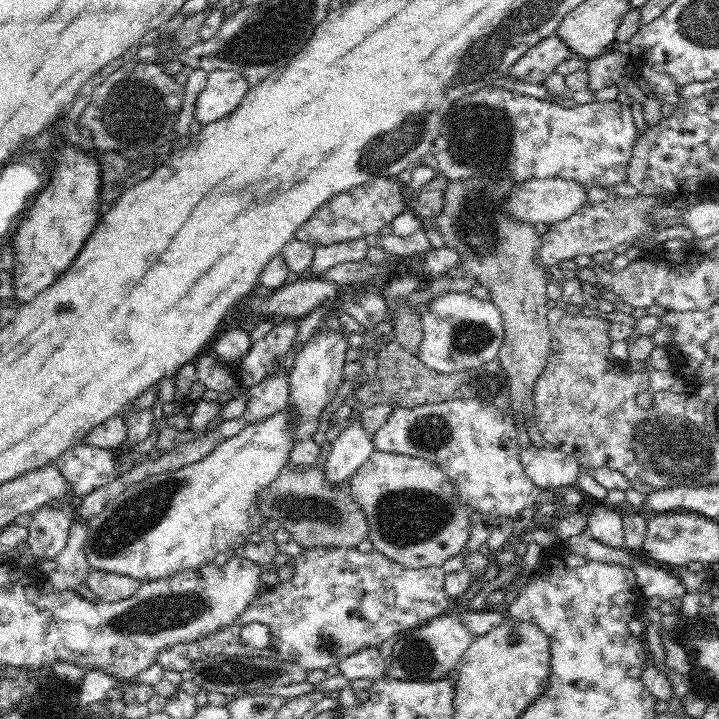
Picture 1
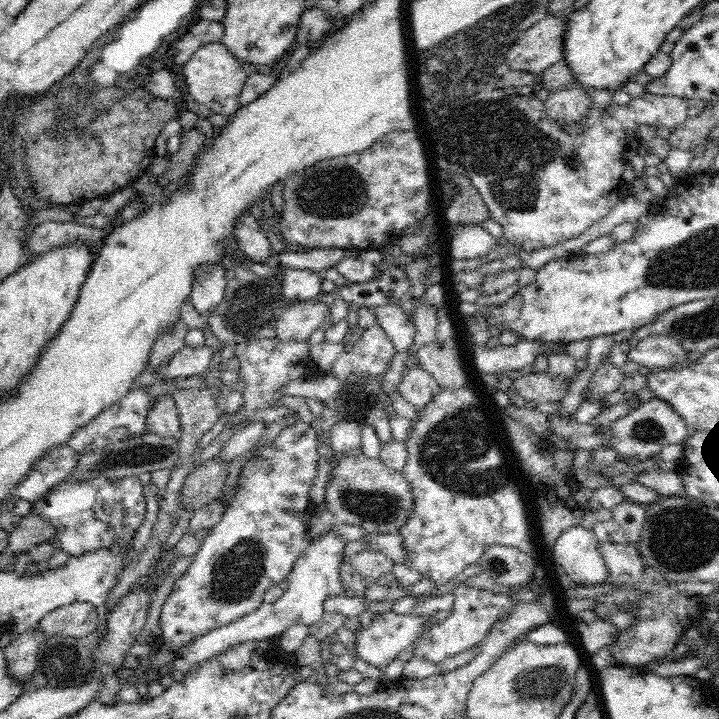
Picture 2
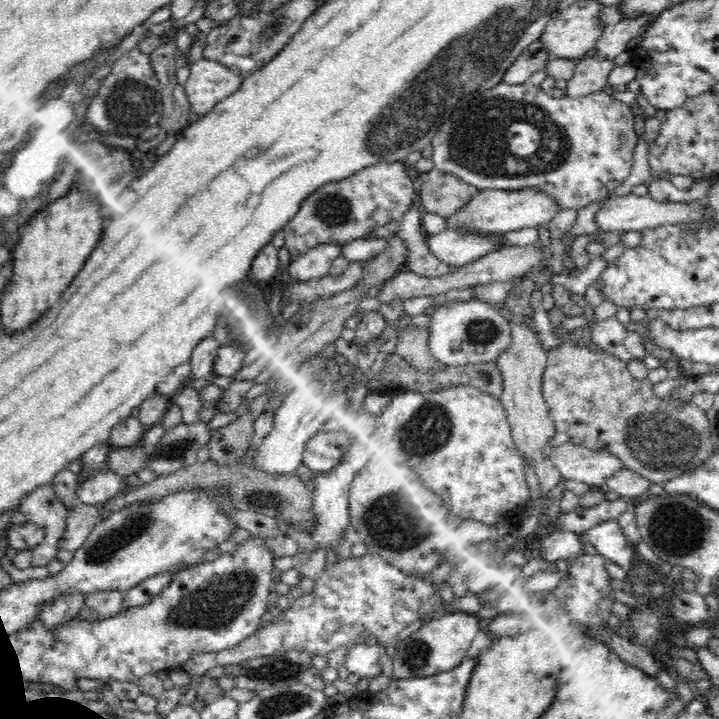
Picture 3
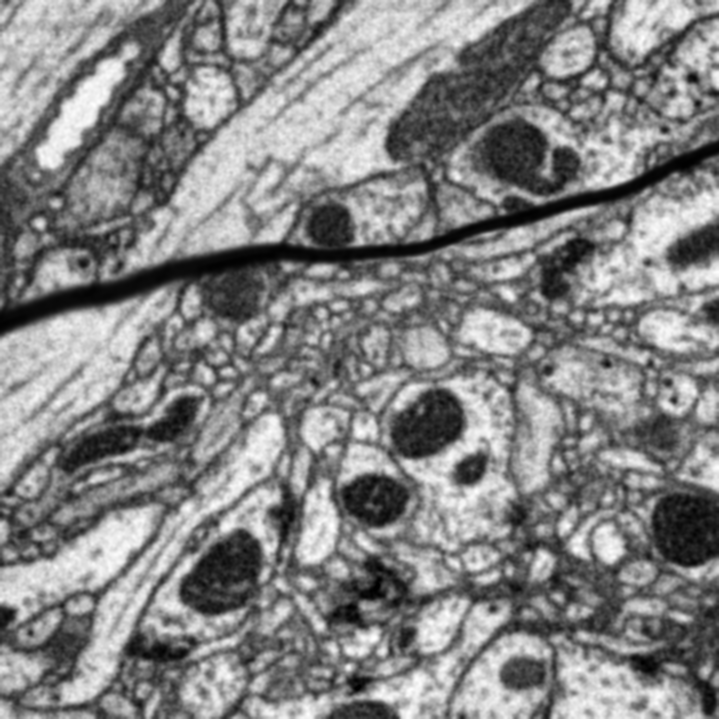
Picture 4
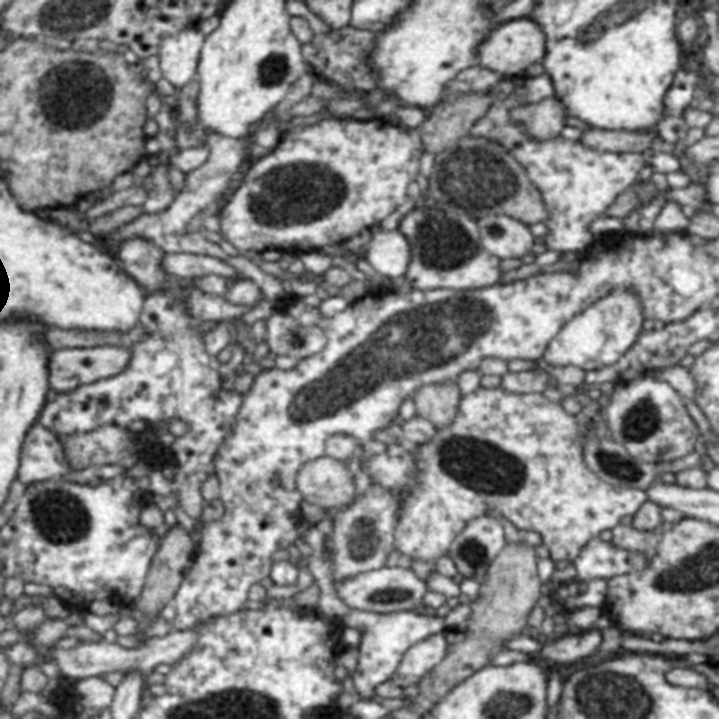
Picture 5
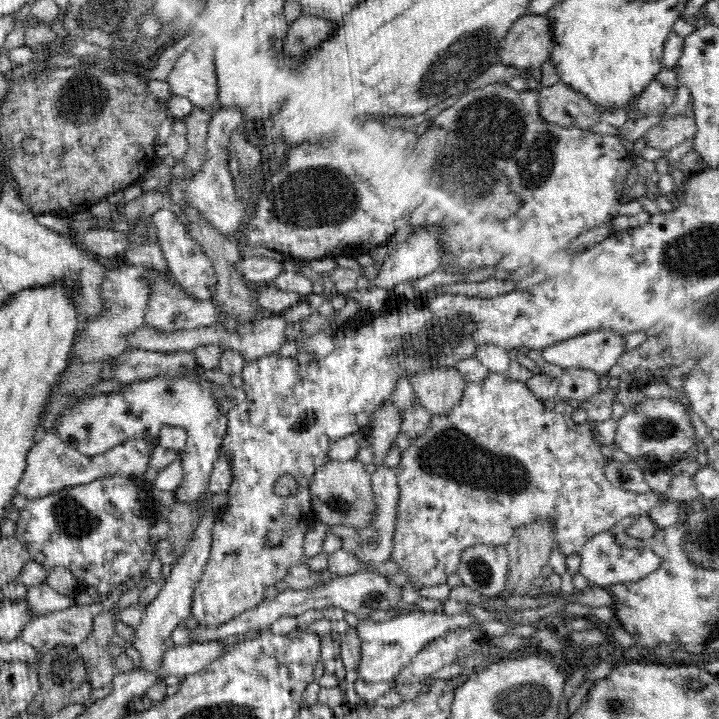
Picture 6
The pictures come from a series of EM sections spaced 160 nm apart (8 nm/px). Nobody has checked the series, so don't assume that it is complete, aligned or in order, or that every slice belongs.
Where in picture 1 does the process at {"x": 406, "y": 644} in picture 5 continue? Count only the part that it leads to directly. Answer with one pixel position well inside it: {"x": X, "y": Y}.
{"x": 369, "y": 664}

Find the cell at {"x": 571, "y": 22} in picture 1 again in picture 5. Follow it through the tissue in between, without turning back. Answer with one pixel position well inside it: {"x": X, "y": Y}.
{"x": 510, "y": 49}

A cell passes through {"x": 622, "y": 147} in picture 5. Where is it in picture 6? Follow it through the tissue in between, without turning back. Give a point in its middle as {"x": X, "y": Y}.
{"x": 679, "y": 130}

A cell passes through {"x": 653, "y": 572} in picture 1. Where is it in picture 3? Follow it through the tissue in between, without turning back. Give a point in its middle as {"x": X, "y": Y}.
{"x": 607, "y": 539}

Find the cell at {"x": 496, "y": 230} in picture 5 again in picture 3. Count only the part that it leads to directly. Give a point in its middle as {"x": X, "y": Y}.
{"x": 459, "y": 249}

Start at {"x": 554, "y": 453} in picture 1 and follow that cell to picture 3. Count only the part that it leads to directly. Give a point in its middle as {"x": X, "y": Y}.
{"x": 574, "y": 463}

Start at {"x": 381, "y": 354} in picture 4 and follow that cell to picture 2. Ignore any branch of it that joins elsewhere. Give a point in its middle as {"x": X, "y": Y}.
{"x": 418, "y": 387}

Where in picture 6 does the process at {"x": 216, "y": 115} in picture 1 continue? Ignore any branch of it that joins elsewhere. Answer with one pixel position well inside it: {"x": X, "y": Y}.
{"x": 195, "y": 77}

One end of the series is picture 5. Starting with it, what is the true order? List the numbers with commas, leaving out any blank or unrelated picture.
5, 6, 2, 4, 3, 1

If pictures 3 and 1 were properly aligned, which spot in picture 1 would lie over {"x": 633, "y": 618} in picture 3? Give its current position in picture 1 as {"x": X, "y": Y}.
{"x": 637, "y": 622}

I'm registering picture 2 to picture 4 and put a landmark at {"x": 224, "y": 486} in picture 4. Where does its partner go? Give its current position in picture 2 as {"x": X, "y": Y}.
{"x": 234, "y": 498}

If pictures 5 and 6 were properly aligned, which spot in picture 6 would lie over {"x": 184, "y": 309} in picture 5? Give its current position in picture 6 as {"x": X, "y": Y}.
{"x": 190, "y": 313}

